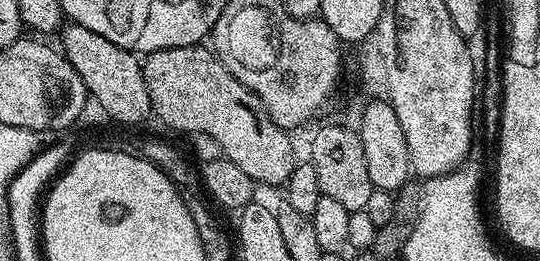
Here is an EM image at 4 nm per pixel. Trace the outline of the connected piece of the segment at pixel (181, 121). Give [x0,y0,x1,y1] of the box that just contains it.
[142,43,298,185]

